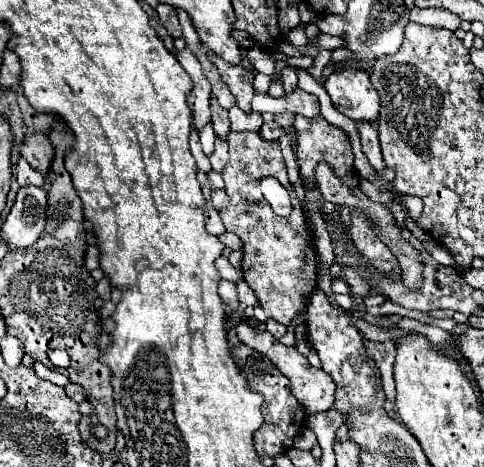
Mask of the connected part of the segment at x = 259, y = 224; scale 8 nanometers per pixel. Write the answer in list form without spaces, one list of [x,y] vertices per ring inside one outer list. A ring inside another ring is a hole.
[[[230,131],[228,145],[230,161],[224,167],[222,177],[226,183],[226,193],[230,195],[230,205],[220,211],[222,223],[226,225],[226,231],[236,233],[244,243],[242,273],[246,283],[254,289],[258,303],[270,319],[276,319],[282,325],[290,325],[294,317],[304,313],[308,297],[318,285],[320,261],[314,243],[308,237],[308,219],[300,207],[292,183],[288,181],[278,141],[266,141],[260,137],[260,133]],[[266,175],[276,177],[288,189],[294,207],[290,217],[274,215],[266,199],[258,195],[258,191],[254,191],[254,185],[258,185],[258,181]]]

